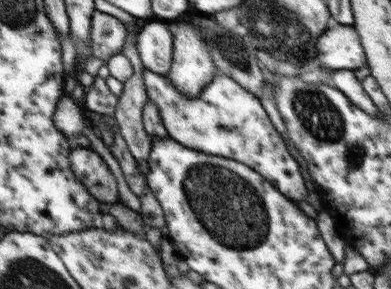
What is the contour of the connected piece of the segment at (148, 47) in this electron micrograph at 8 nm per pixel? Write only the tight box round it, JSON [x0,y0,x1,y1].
[136,18,173,75]

